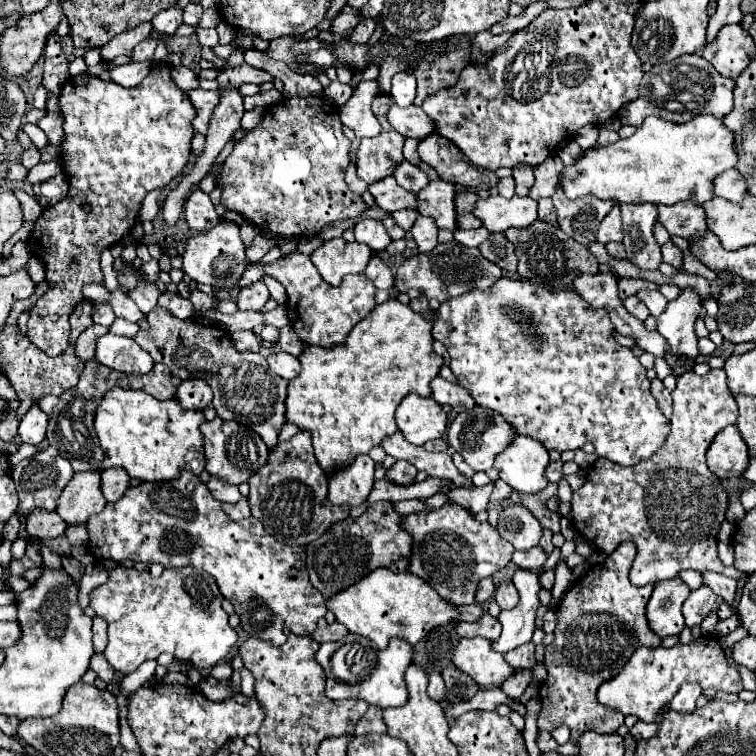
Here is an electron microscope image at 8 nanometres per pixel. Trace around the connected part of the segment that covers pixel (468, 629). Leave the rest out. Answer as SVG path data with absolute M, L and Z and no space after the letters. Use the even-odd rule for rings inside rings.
M487 611L479 617L479 621L457 623L455 629L457 629L459 637L485 637L489 641L493 641L501 635L501 623L495 617L491 617Z

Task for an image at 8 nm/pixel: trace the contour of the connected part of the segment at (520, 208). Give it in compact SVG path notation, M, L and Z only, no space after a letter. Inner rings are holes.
M489 195L477 199L473 213L489 233L507 231L509 227L529 227L537 219L537 201L517 195L511 199Z

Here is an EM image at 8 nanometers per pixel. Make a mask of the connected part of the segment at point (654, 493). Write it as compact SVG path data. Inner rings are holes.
M711 369L707 375L699 377L693 371L677 377L677 385L671 391L673 395L673 415L671 431L665 439L665 445L635 467L623 467L607 459L597 459L589 471L581 489L573 491L571 499L571 521L577 533L587 537L597 549L611 555L615 547L625 541L635 543L637 557L633 561L629 579L633 585L643 587L649 583L659 583L663 579L677 577L679 571L715 571L733 579L745 579L743 571L735 567L725 567L717 555L717 533L725 521L727 511L727 493L721 481L709 471L705 463L705 451L709 449L713 437L737 421L737 403L727 391L727 375L723 369Z

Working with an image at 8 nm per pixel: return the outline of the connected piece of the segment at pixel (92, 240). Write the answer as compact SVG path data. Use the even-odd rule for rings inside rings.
M153 65L151 73L135 89L125 89L113 81L101 81L89 75L83 77L83 83L81 75L69 77L59 95L59 107L65 131L59 163L69 179L69 193L67 199L61 199L55 207L47 207L41 213L29 237L31 253L45 265L45 281L49 283L49 289L31 309L27 321L27 337L49 357L57 357L69 347L69 315L71 311L75 311L79 301L87 301L83 295L83 287L91 283L105 285L99 267L101 251L127 237L137 223L141 199L149 191L165 187L187 165L193 139L191 121L195 117L195 107L187 103L185 91L181 91L171 81L169 65ZM85 203L91 205L91 211L83 209Z

